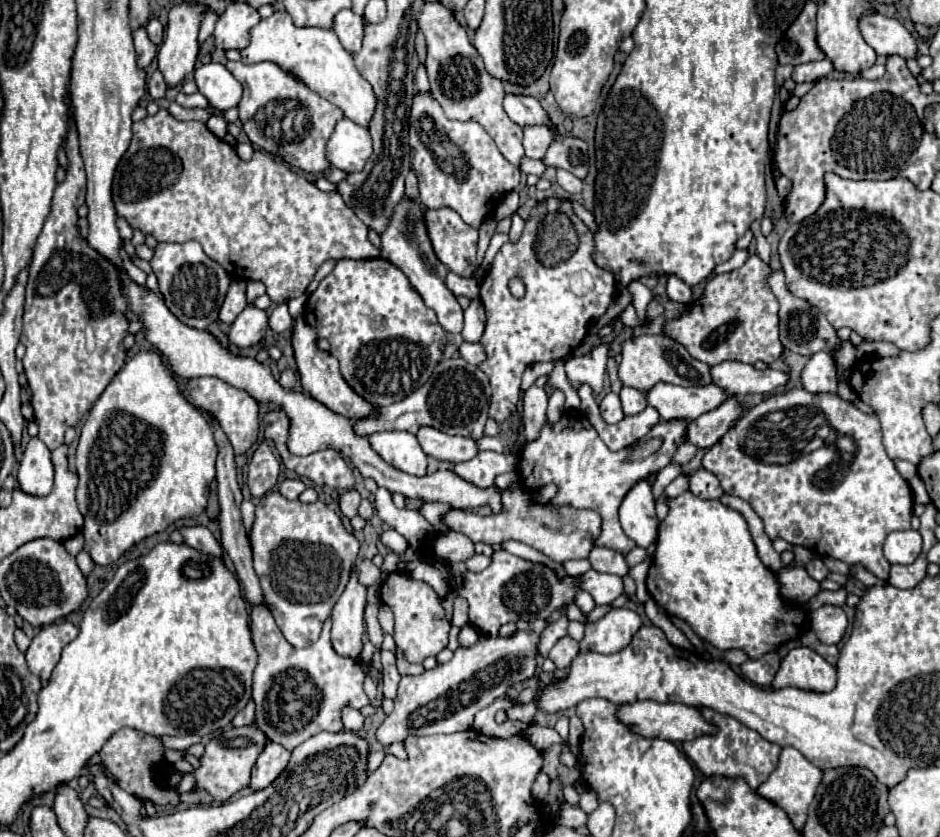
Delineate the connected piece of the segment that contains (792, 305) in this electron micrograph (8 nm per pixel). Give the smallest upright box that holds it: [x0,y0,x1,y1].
[768,271,842,357]

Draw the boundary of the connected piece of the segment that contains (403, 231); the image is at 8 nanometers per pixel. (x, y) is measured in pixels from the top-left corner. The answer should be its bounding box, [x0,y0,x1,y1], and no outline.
[380,197,464,333]

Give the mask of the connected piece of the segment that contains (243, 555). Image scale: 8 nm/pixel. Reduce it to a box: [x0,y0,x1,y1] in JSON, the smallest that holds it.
[210,415,262,605]

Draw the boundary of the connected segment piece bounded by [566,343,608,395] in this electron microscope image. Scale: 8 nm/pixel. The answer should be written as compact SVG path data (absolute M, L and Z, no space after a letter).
M596 345L592 353L582 355L580 359L570 359L566 365L566 375L574 387L580 387L582 383L588 383L594 389L594 395L602 391L602 381L606 373L606 359L608 349L606 345Z

